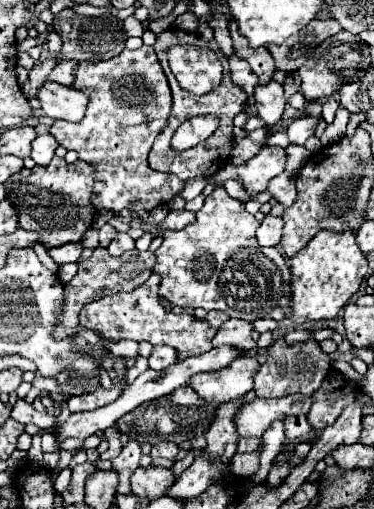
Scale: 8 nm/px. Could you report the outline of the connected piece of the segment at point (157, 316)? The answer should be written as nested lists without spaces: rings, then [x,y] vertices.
[[[156,272],[138,288],[132,292],[118,292],[114,296],[106,296],[100,300],[94,300],[86,304],[80,312],[80,324],[84,328],[100,332],[108,340],[146,340],[150,344],[168,344],[176,348],[178,360],[190,358],[190,356],[200,356],[208,350],[212,350],[212,338],[216,336],[216,328],[212,328],[206,320],[198,320],[196,316],[188,314],[170,314],[164,310],[160,304],[158,293],[160,278]]]

